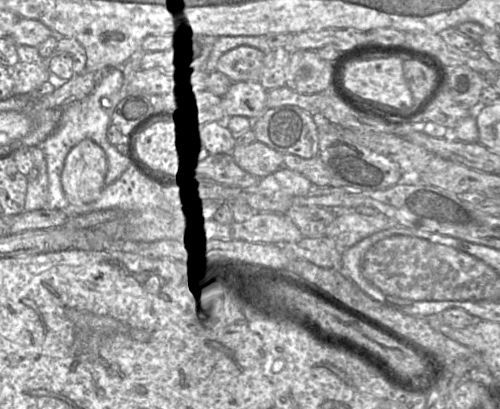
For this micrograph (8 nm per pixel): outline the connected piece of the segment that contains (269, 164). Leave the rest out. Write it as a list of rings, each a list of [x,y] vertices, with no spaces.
[[[258,141],[236,145],[230,156],[241,169],[259,179],[283,168],[283,155]]]

